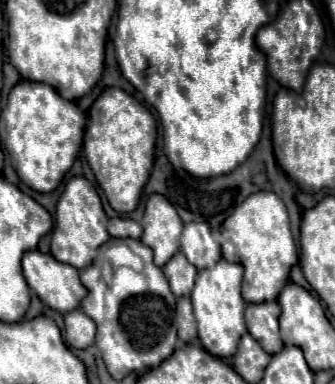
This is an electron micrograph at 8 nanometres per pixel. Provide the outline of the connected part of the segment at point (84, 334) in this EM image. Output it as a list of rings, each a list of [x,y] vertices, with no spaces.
[[[76,309],[64,315],[64,323],[66,323],[66,343],[72,349],[86,349],[94,345],[96,325],[88,315]]]

